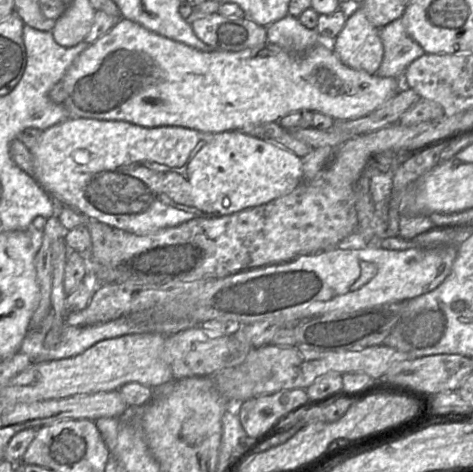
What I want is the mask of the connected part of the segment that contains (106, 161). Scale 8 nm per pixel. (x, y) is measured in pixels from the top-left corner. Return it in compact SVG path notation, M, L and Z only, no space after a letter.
M71 117L43 130L38 144L29 150L34 159L33 178L55 202L77 210L85 218L94 219L137 235L148 235L164 228L175 227L196 217L225 216L247 208L260 206L290 193L303 182L303 168L300 157L241 131L212 133L179 126L143 127L120 120Z

